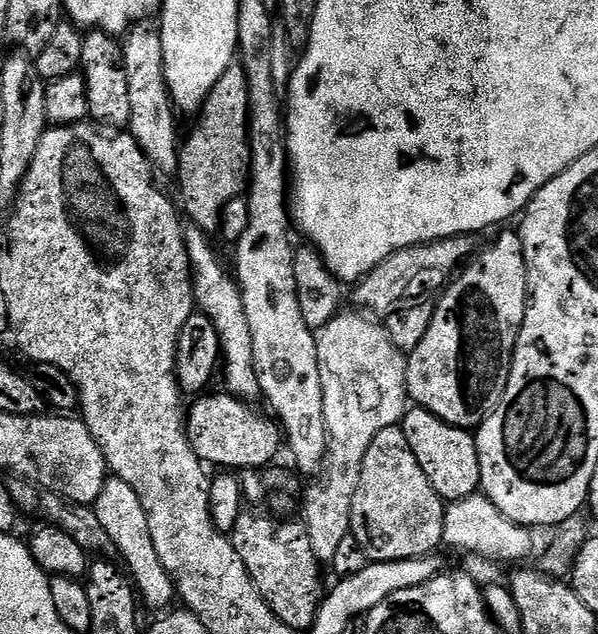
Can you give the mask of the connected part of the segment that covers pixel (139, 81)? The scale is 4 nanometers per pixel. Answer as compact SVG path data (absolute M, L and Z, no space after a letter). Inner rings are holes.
M143 21L135 23L124 36L122 52L124 65L128 77L128 101L132 105L129 134L140 145L140 149L151 164L159 172L173 176L178 169L178 152L180 150L180 134L178 135L178 119L176 108L170 97L170 90L166 84L164 73L164 49L162 37L153 22ZM162 170L162 171L161 171Z

